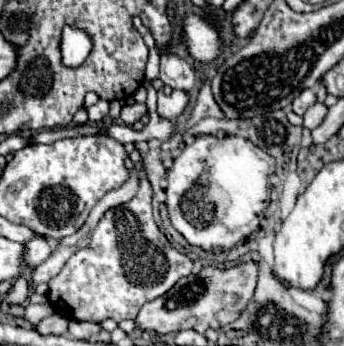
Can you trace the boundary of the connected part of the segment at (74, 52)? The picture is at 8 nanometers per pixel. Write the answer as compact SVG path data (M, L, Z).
M63 26L61 32L61 62L67 68L77 68L85 62L85 58L89 56L93 48L91 36L81 30L81 28L73 28L73 26Z

